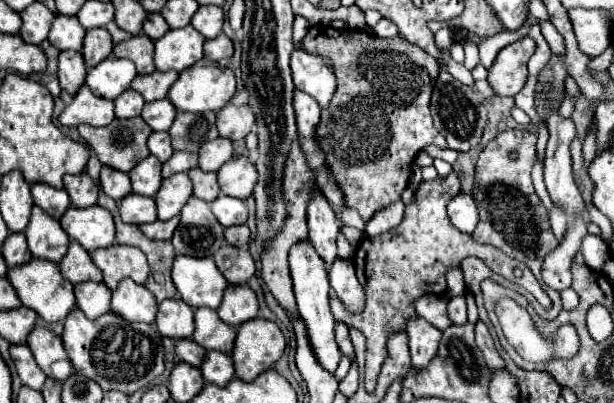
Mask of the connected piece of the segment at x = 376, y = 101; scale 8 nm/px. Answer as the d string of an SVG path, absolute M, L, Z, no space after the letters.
M331 25L309 27L301 47L307 53L327 55L335 65L337 89L329 105L321 111L317 141L325 153L325 165L343 191L345 203L357 209L363 221L369 221L375 211L401 199L401 191L407 187L411 177L411 163L421 149L425 149L427 145L447 147L445 137L433 127L429 111L429 95L433 91L439 65L431 55L403 37L383 39L373 35L371 31L337 31Z

